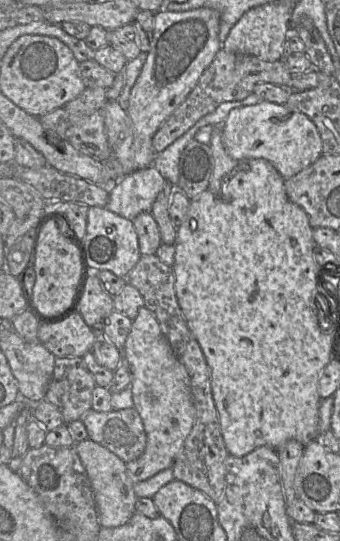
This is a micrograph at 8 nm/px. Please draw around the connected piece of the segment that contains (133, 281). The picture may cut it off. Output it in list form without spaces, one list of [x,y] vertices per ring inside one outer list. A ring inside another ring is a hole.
[[[141,255],[125,279],[127,283],[138,289],[144,299],[144,307],[154,313],[163,335],[185,367],[189,378],[195,418],[192,430],[171,466],[174,478],[200,490],[217,504],[226,488],[225,460],[229,453],[224,443],[219,414],[212,395],[211,370],[179,306],[173,269],[155,255]]]

